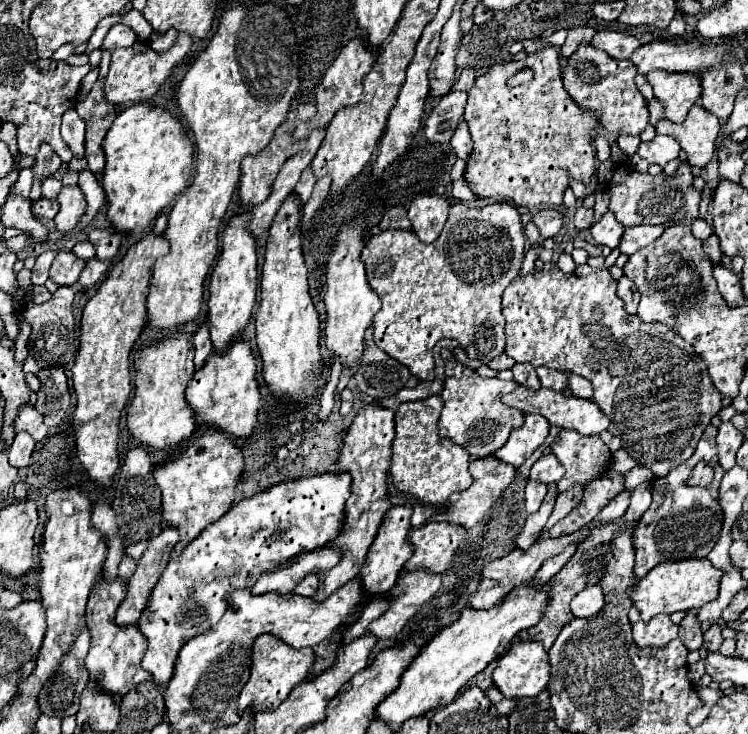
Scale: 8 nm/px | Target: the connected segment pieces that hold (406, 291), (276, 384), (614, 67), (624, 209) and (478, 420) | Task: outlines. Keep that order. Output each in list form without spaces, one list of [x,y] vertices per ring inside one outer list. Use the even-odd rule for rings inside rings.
[[[506,202],[488,204],[484,208],[468,208],[464,204],[452,204],[448,222],[440,238],[432,244],[424,244],[412,230],[384,230],[374,234],[362,252],[366,264],[366,278],[370,288],[382,300],[382,310],[374,318],[374,340],[380,350],[402,362],[420,380],[434,378],[432,348],[442,338],[454,338],[462,344],[470,358],[490,362],[504,352],[504,316],[502,316],[502,292],[518,276],[524,260],[526,238],[520,222],[520,214]]]
[[[292,192],[282,202],[268,232],[266,256],[260,282],[260,306],[256,312],[256,340],[264,362],[264,380],[274,396],[302,400],[324,388],[320,358],[320,318],[308,292],[308,270],[302,258],[300,240],[302,204]]]
[[[584,44],[576,50],[562,74],[564,88],[572,96],[572,100],[578,106],[594,112],[600,124],[614,136],[618,132],[640,134],[648,124],[648,106],[634,84],[634,76],[634,66],[628,60],[614,60],[606,56],[606,52],[592,48],[590,44]]]
[[[682,162],[680,168],[676,170],[676,176],[670,178],[668,174],[660,172],[656,176],[648,174],[648,172],[636,172],[632,168],[626,166],[618,166],[608,182],[608,190],[610,190],[610,212],[616,216],[616,220],[622,226],[638,226],[638,224],[662,224],[662,226],[670,226],[670,224],[678,224],[684,220],[694,220],[698,218],[698,204],[700,204],[700,192],[692,188],[692,170],[688,162]]]
[[[458,360],[446,362],[446,382],[442,390],[444,408],[438,422],[438,432],[442,438],[450,438],[452,442],[464,446],[472,456],[486,458],[502,448],[514,428],[518,428],[524,420],[524,414],[512,406],[506,406],[500,398],[510,394],[518,384],[514,380],[500,378],[482,378],[476,370],[470,370]]]

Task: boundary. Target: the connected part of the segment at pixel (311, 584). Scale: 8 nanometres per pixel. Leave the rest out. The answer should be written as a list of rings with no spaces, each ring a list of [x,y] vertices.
[[[308,574],[308,576],[304,576],[304,578],[296,584],[296,588],[294,588],[292,592],[294,592],[294,594],[300,594],[300,596],[314,596],[316,588],[318,588],[318,576],[316,576],[316,574]]]

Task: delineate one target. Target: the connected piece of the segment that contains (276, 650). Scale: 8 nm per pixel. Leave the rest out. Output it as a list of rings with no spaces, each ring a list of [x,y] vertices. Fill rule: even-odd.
[[[262,634],[256,640],[254,650],[252,650],[252,674],[238,700],[238,712],[244,714],[250,708],[256,714],[262,710],[278,708],[286,700],[286,696],[294,690],[294,686],[300,684],[302,680],[306,680],[310,664],[314,662],[312,654],[314,654],[312,648],[296,650],[272,634]]]

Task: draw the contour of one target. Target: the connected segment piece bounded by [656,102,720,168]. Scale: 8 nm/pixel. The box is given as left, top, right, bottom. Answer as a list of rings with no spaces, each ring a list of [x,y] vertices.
[[[700,102],[690,108],[684,124],[674,124],[670,120],[658,120],[656,124],[656,132],[676,138],[680,148],[688,154],[688,162],[698,168],[704,168],[714,158],[718,130],[718,118],[706,112]]]

